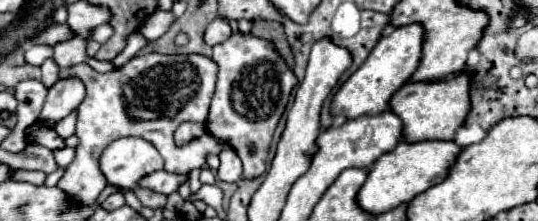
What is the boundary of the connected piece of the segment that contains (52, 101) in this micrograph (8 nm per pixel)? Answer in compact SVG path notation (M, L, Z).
M59 78L47 92L41 118L47 120L49 126L55 126L73 108L77 108L83 98L85 86L81 86L81 78Z

